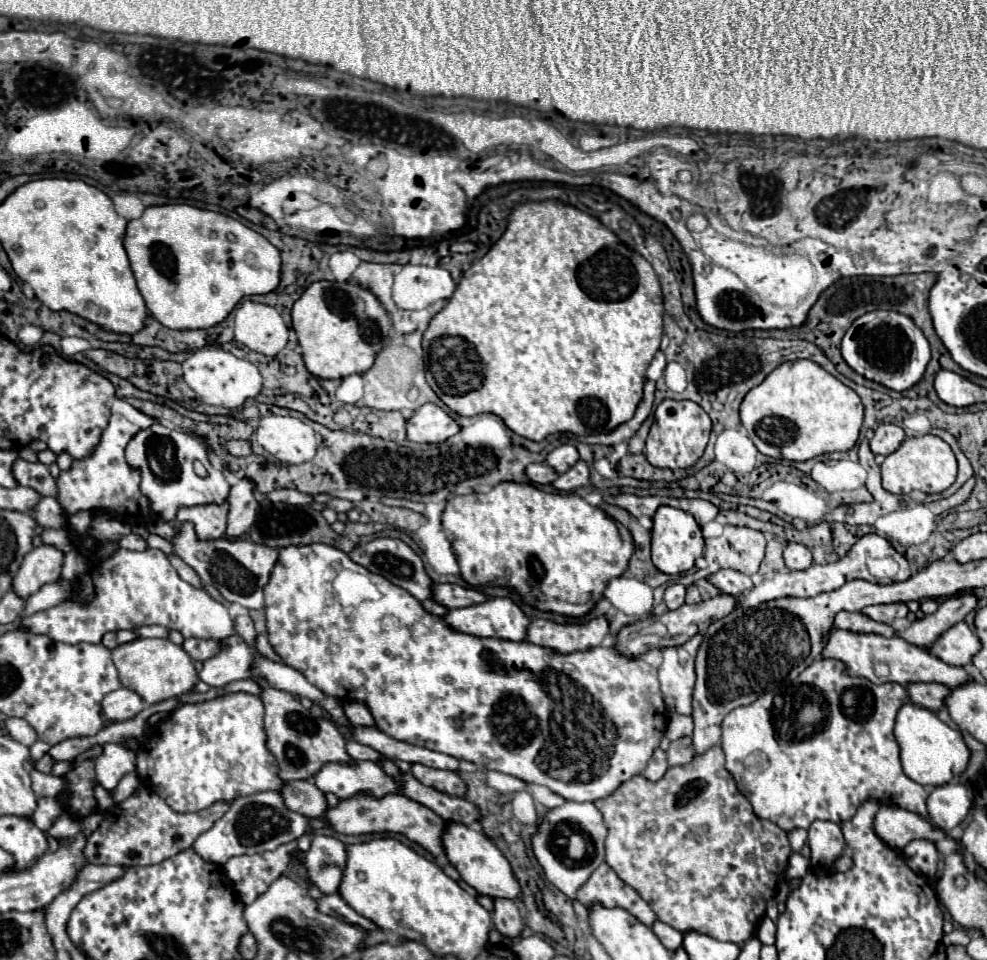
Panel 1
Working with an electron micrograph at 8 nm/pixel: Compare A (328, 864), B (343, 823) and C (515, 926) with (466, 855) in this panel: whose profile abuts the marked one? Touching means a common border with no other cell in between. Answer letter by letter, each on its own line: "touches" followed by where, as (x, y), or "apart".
A: apart
B: touches (442, 840)
C: touches (508, 898)

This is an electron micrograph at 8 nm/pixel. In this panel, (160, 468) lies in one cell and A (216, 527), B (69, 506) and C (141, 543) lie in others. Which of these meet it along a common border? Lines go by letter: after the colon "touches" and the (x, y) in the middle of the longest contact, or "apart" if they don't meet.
A: touches (197, 504)
B: touches (139, 475)
C: apart

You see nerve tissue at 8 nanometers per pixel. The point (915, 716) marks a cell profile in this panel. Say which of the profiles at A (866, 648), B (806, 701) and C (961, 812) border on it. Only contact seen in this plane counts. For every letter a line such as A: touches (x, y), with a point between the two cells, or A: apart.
A: apart
B: touches (899, 750)
C: touches (943, 784)

